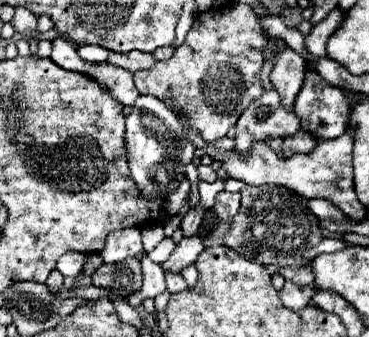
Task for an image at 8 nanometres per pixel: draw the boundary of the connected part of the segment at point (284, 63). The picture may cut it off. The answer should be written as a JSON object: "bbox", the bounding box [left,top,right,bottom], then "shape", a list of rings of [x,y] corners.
{"bbox":[271,47,305,107],"shape":[[[285,47],[275,55],[275,65],[271,71],[271,83],[273,89],[281,95],[281,103],[285,107],[293,107],[293,99],[297,97],[297,91],[301,89],[305,77],[305,59],[295,53],[291,47]]]}

